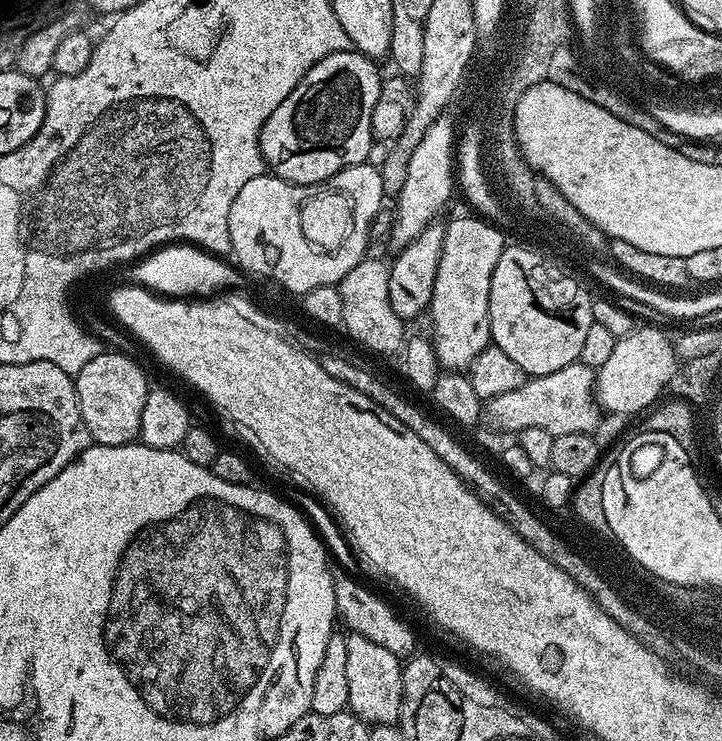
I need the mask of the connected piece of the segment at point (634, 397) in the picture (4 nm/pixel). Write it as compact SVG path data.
M636 326L630 334L617 339L606 366L596 372L596 399L605 413L613 412L616 416L643 413L661 399L660 391L671 385L677 372L676 352L667 334L660 328Z

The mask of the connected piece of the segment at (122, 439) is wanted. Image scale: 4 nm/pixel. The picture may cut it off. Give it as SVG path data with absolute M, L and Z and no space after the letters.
M102 350L86 366L82 366L80 372L75 373L76 393L78 394L78 406L82 410L82 422L86 422L86 430L92 436L93 441L106 446L122 446L133 443L139 437L142 426L142 406L146 406L146 398L150 391L148 376L128 356L120 352L108 352Z

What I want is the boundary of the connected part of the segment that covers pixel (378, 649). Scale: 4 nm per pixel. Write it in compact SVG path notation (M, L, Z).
M349 635L346 646L347 688L350 689L348 708L352 715L365 725L395 725L400 718L404 697L404 670L401 657L395 656L383 646L370 642L369 638Z

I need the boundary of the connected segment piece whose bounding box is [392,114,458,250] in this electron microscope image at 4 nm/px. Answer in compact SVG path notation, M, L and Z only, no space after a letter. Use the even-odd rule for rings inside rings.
M441 114L426 130L422 142L414 150L410 158L410 170L406 172L406 182L402 186L398 197L396 221L392 224L392 240L397 249L404 249L406 245L426 226L430 226L437 219L436 216L448 204L448 199L454 192L454 149L457 145L458 128L452 125L448 114Z

